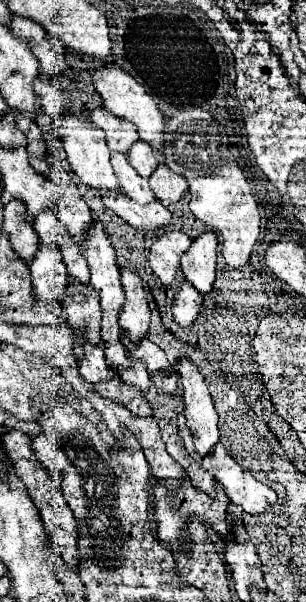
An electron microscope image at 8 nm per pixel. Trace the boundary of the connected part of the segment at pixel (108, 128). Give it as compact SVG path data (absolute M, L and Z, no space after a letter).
M95 108L91 112L91 122L105 130L107 134L107 146L117 152L129 152L129 148L139 140L139 134L133 124L127 124L127 120L119 120L105 108Z

